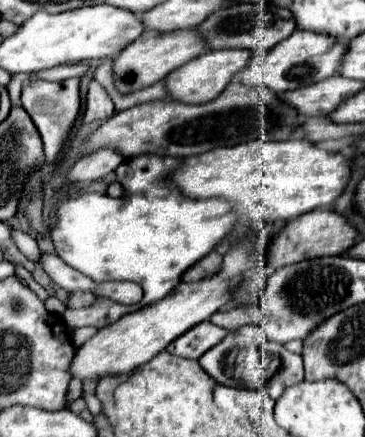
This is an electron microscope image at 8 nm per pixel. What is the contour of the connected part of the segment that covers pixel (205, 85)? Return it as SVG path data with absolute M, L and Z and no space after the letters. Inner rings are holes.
M216 50L216 52L204 52L198 58L186 62L184 66L172 70L162 82L166 86L168 98L172 100L180 100L184 104L206 104L208 100L214 100L224 88L226 84L232 80L232 76L236 72L240 72L248 60L252 58L252 52L244 52L244 50Z

